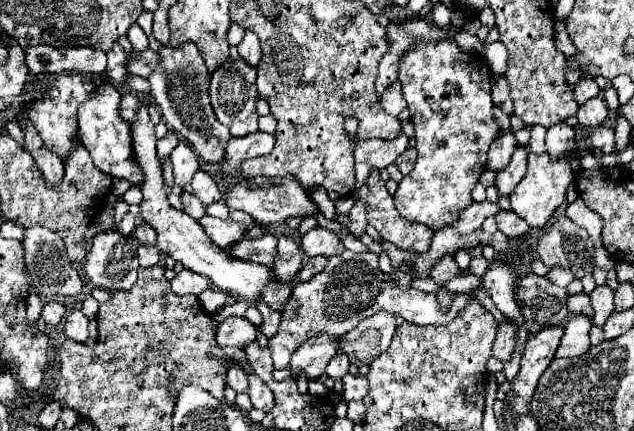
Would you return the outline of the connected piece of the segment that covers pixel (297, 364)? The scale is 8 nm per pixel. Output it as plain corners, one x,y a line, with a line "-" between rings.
318,335
310,341
306,341
304,345
300,345
294,351
294,357
290,359
290,371
292,377
298,379
300,375
306,375
308,381
318,379
328,361
338,353
338,339
336,337
328,337
328,335

